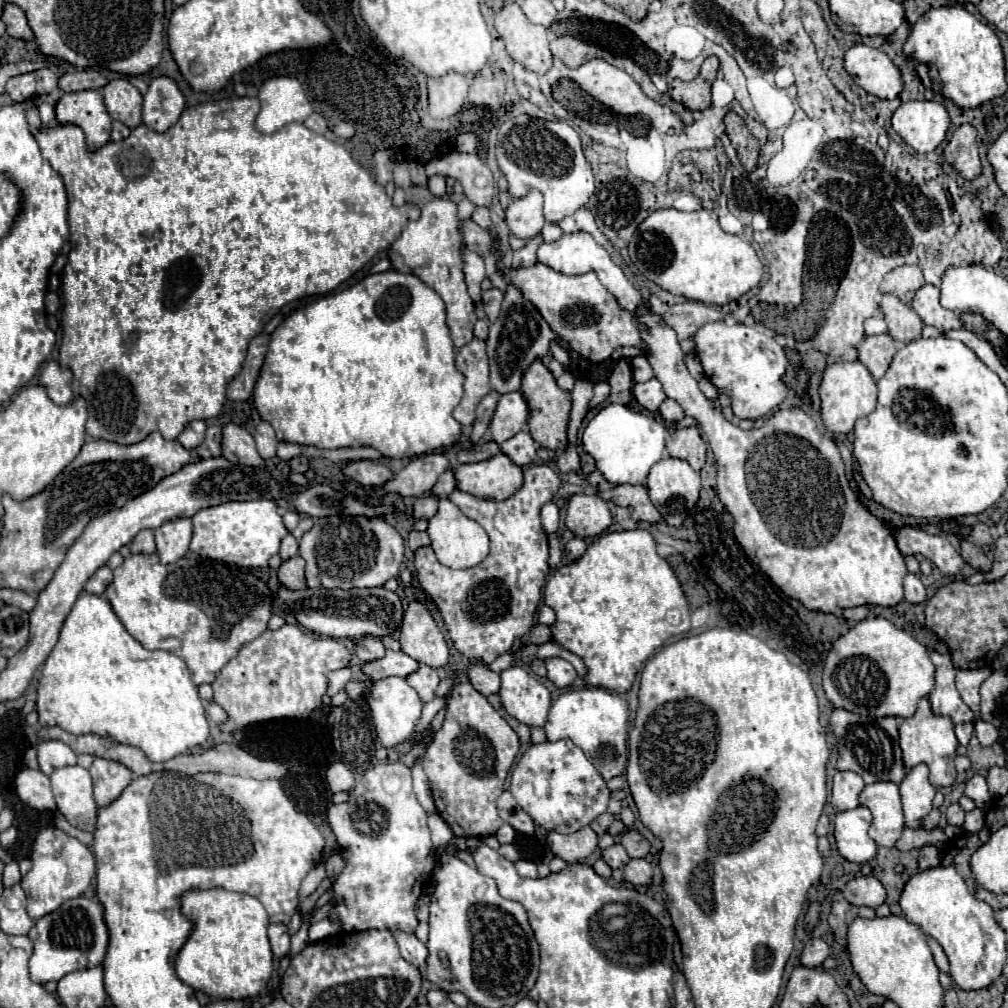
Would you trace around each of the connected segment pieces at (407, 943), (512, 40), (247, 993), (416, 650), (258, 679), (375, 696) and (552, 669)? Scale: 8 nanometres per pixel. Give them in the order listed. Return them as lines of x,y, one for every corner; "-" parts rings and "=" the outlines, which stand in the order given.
396,933
396,941
398,941
398,947
400,947
402,957
404,957
408,963
412,963
416,969
424,969
424,967
426,967
428,951
426,951
426,945
416,939
416,935
=
506,3
498,11
496,31
504,39
508,55
528,71
542,75
552,67
548,29
530,23
516,3
=
226,889
188,891
182,895
182,911
194,919
194,931
176,957
176,975
196,991
204,991
214,999
252,999
266,993
274,971
274,953
268,941
268,913
264,905
246,893
=
414,599
408,605
400,629
400,645
404,653
428,667
438,669
448,663
450,651
446,637
432,619
424,599
=
284,625
276,631
262,633
244,645
212,683
214,701
228,713
220,731
232,733
284,717
306,719
322,705
322,697
328,689
328,673
346,667
348,661
350,651
342,641
304,631
298,625
=
388,677
382,681
374,681
374,683
364,683
364,681
350,681
346,685
346,693
350,697
358,697
360,693
368,693
368,705
370,705
370,717
372,723
376,727
376,737
384,747
394,747
400,741
408,739
410,733
414,731
418,719
420,719
420,711
422,711
422,701
418,697
418,693
406,683
406,679
402,677
=
550,657
550,659
546,659
546,669
548,669
546,677
560,689
568,687
576,679
576,669
566,659

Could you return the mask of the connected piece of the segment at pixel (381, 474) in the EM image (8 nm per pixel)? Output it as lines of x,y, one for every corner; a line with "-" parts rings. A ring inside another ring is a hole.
352,461
344,467
344,475
348,479
358,481
360,485
368,487
382,487
390,479
394,479
394,471
388,463
382,461

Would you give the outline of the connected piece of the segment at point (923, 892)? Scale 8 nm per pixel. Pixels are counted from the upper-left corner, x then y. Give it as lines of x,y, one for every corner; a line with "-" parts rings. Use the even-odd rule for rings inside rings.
952,865
912,875
902,889
900,907
910,923
920,925
926,935
942,945
950,961
950,975
960,989
982,989
1002,975
1006,965
1006,933
996,923
992,907
968,891
966,881

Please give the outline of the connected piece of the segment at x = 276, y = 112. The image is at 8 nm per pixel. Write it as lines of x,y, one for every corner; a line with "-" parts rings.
272,77
272,79
268,79
260,87
258,99
260,99
262,109
256,117
256,129
262,133
276,133
284,125
294,123
294,121
306,121
306,117
312,115
312,105
306,97
306,91
300,85
300,81
294,77

